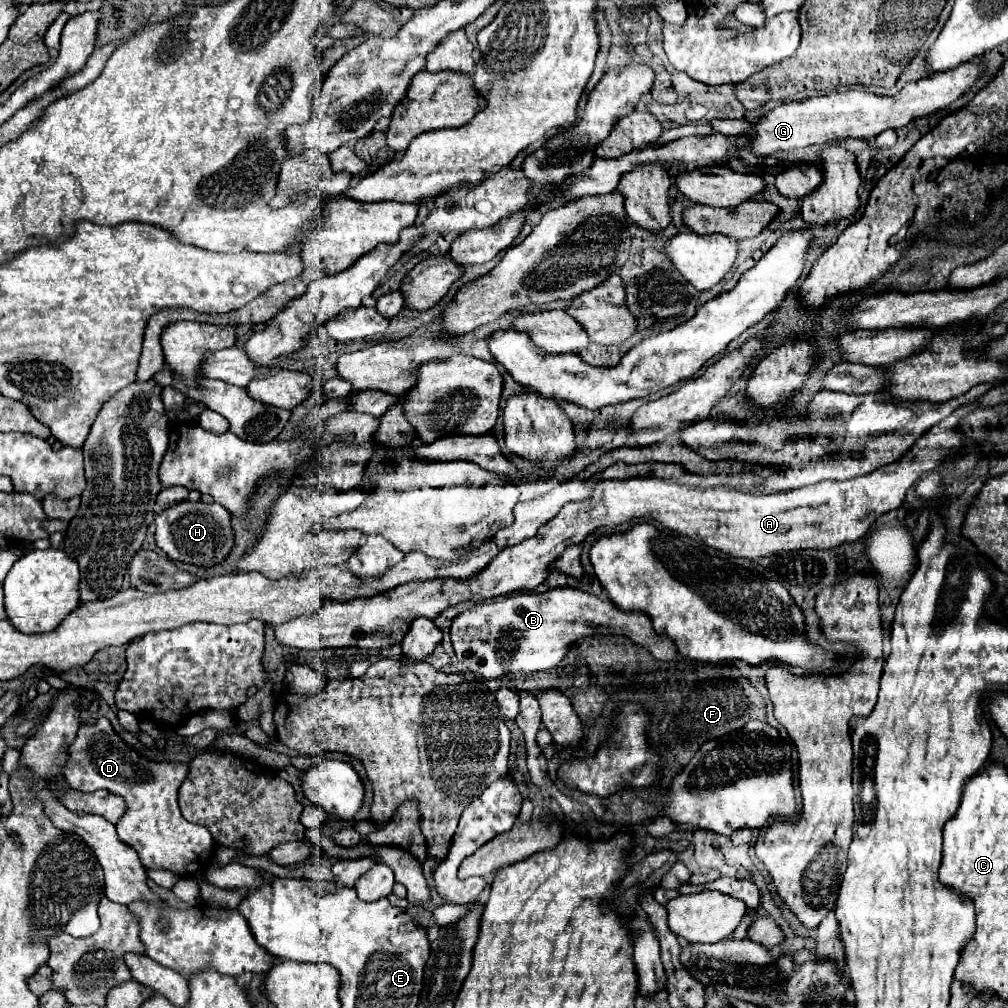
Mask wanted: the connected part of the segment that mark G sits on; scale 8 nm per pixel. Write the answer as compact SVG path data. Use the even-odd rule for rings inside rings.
M974 59L952 71L932 73L924 79L912 81L892 97L850 89L784 103L758 121L756 131L752 133L752 151L756 151L756 155L778 155L780 159L794 159L800 157L800 149L810 145L836 143L842 139L872 139L886 129L900 129L916 119L930 117L936 111L946 109L950 103L970 91L970 87L980 77L980 71L982 65L978 59Z

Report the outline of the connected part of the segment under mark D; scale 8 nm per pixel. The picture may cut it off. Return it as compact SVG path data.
M98 719L94 725L80 727L70 745L68 765L64 769L64 777L72 789L88 793L106 789L126 799L128 811L118 821L116 833L124 845L138 851L146 869L168 869L178 875L196 875L204 873L212 863L214 839L202 825L188 823L178 809L178 789L186 775L186 765L148 761L126 747L108 719Z

